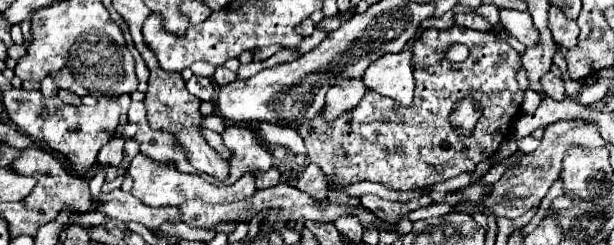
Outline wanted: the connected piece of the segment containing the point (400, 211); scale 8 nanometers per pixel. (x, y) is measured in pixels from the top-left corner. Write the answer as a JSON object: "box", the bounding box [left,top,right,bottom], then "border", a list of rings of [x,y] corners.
{"box":[363,194,407,222],"border":[[[373,194],[363,196],[363,206],[385,222],[397,222],[397,216],[405,216],[405,212],[407,212],[407,204],[399,206],[397,202],[389,202],[389,200],[383,200]]]}

